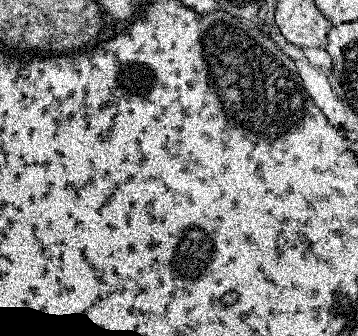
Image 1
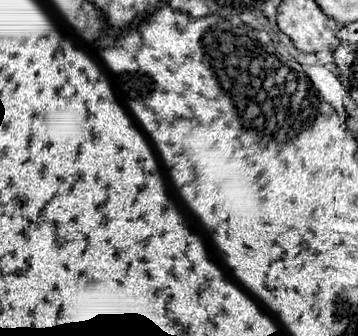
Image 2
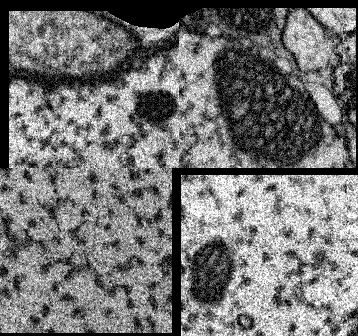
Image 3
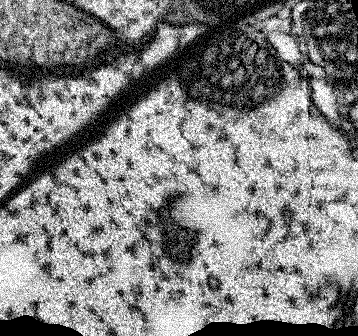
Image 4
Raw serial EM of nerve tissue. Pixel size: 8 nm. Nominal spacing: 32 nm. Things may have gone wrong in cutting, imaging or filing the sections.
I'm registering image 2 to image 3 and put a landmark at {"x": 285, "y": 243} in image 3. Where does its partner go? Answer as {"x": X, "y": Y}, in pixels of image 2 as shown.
{"x": 265, "y": 233}

